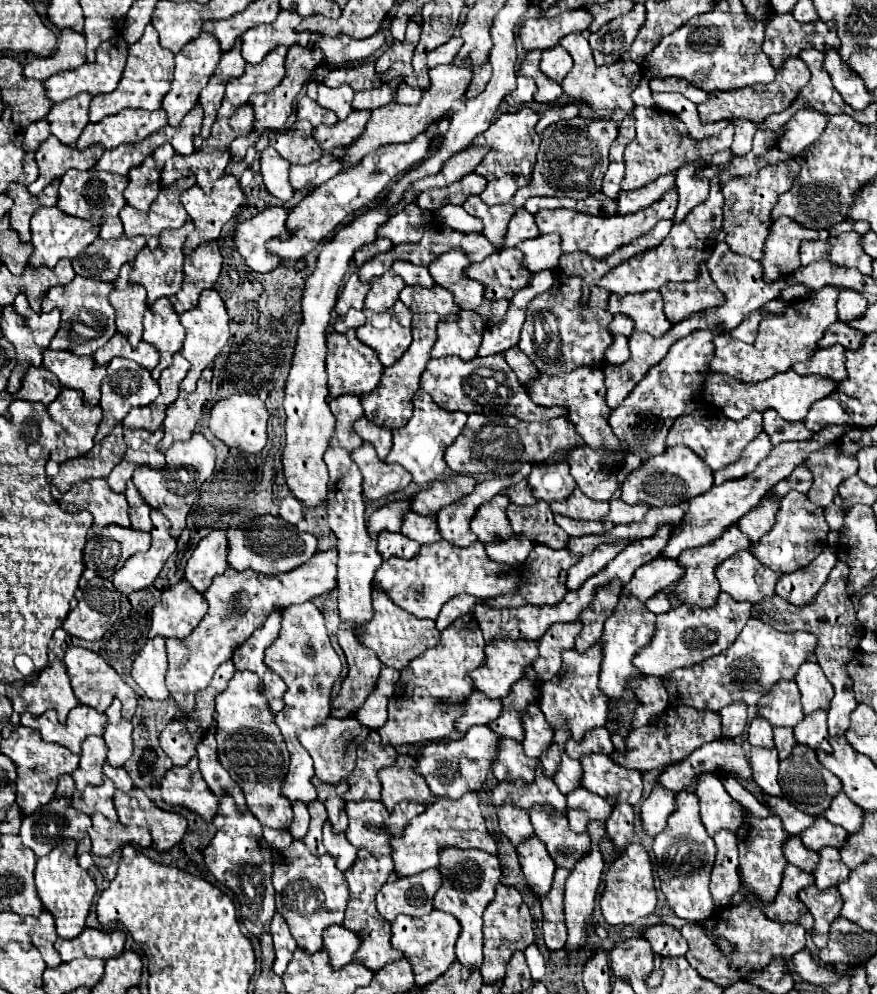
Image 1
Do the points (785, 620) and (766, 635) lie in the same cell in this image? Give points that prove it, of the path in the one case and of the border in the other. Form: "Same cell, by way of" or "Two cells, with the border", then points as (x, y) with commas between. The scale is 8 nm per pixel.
Two cells, with the border (751, 617), (762, 620), (767, 625), (770, 624), (770, 626), (777, 628), (780, 632), (792, 633), (803, 630), (810, 634)

